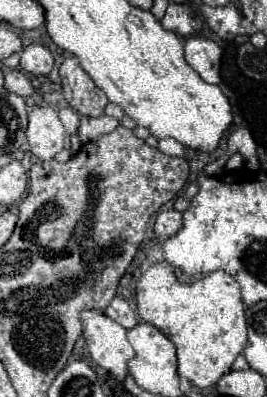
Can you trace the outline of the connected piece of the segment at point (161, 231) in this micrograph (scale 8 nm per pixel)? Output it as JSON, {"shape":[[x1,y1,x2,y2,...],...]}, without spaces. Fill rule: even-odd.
{"shape":[[174,208,162,210,154,222,154,232,158,238,170,238,174,232,178,232,178,228,182,228,182,214]]}

